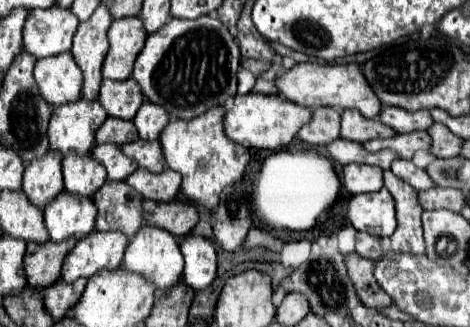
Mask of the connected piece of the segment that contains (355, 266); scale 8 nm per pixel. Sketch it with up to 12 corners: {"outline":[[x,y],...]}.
{"outline":[[346,256],[348,276],[364,306],[382,310],[392,298],[380,290],[374,260]]}

